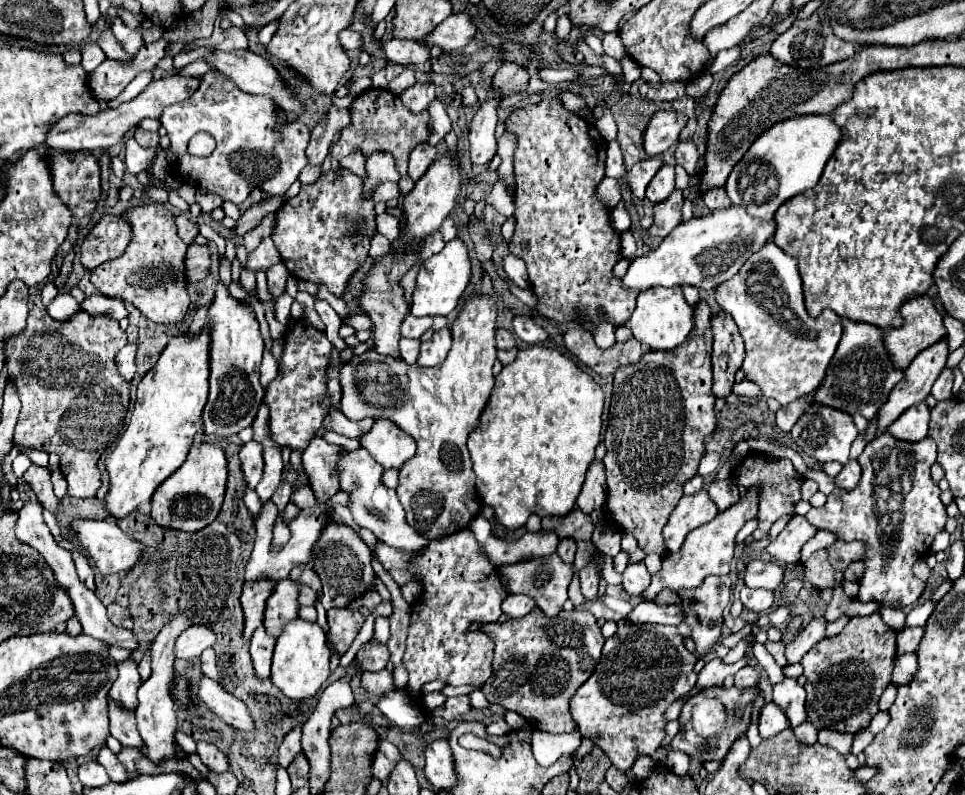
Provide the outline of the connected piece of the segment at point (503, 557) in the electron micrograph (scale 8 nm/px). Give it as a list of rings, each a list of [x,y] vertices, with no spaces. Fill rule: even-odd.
[[[476,517],[472,521],[472,531],[482,543],[484,553],[490,557],[490,561],[500,567],[502,563],[522,563],[530,559],[544,559],[552,555],[558,547],[558,537],[552,533],[526,533],[524,537],[516,541],[506,541],[506,539],[496,539],[492,537],[492,525],[484,517]]]

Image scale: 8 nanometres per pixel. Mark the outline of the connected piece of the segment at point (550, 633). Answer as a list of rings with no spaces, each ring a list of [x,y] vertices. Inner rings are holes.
[[[538,607],[524,615],[510,619],[506,623],[484,623],[480,631],[488,633],[494,641],[494,661],[492,661],[492,677],[482,685],[482,691],[490,703],[498,703],[508,711],[516,711],[532,723],[532,727],[548,733],[570,733],[576,729],[576,723],[570,715],[570,699],[580,685],[584,685],[594,673],[600,653],[604,647],[604,637],[600,627],[596,625],[596,617],[584,609],[562,611],[558,617],[548,619]]]

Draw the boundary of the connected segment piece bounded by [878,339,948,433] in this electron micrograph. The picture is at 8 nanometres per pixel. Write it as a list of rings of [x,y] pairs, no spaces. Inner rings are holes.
[[[942,339],[934,343],[932,347],[924,349],[916,359],[910,363],[910,367],[904,371],[904,379],[892,389],[888,401],[880,409],[880,433],[888,429],[892,421],[896,421],[908,407],[914,403],[920,403],[928,397],[930,387],[942,373],[944,365],[948,361],[948,341]]]

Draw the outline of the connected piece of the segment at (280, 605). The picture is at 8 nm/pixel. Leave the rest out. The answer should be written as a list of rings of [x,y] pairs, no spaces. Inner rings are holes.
[[[284,579],[278,581],[274,593],[268,599],[266,615],[264,615],[264,627],[270,635],[278,637],[286,625],[286,621],[298,619],[300,603],[298,603],[298,583]]]

